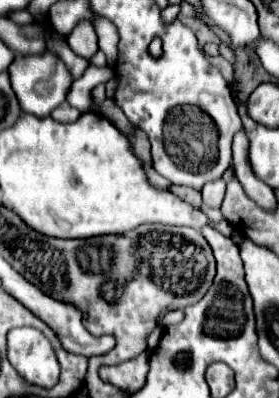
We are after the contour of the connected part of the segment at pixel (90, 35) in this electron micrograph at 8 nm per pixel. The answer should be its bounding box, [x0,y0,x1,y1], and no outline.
[67,20,99,60]

